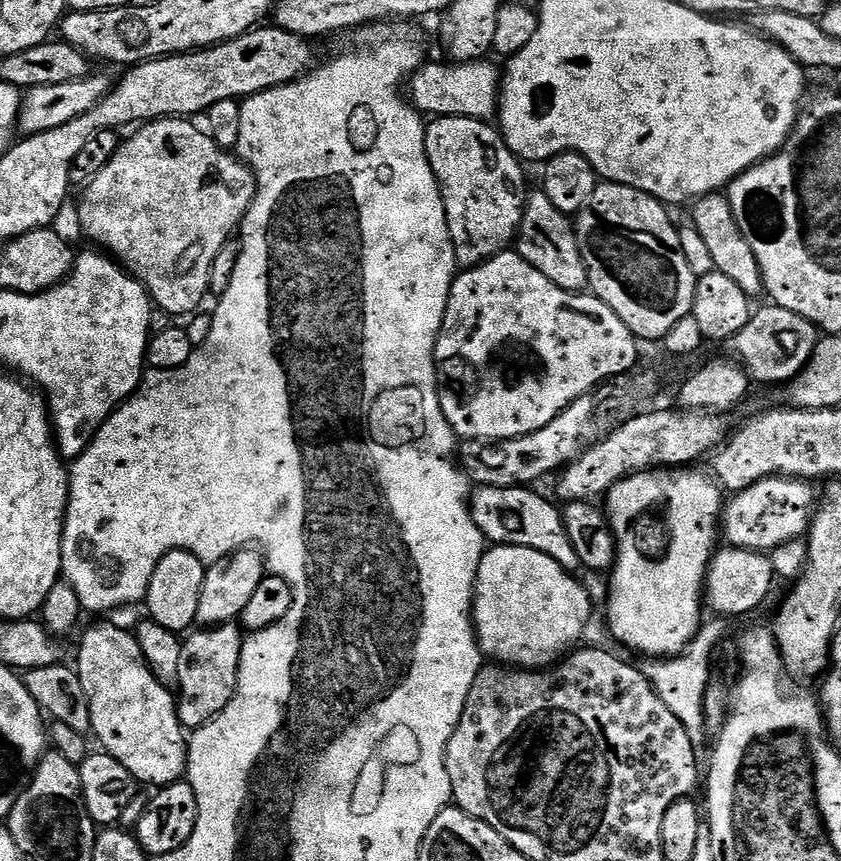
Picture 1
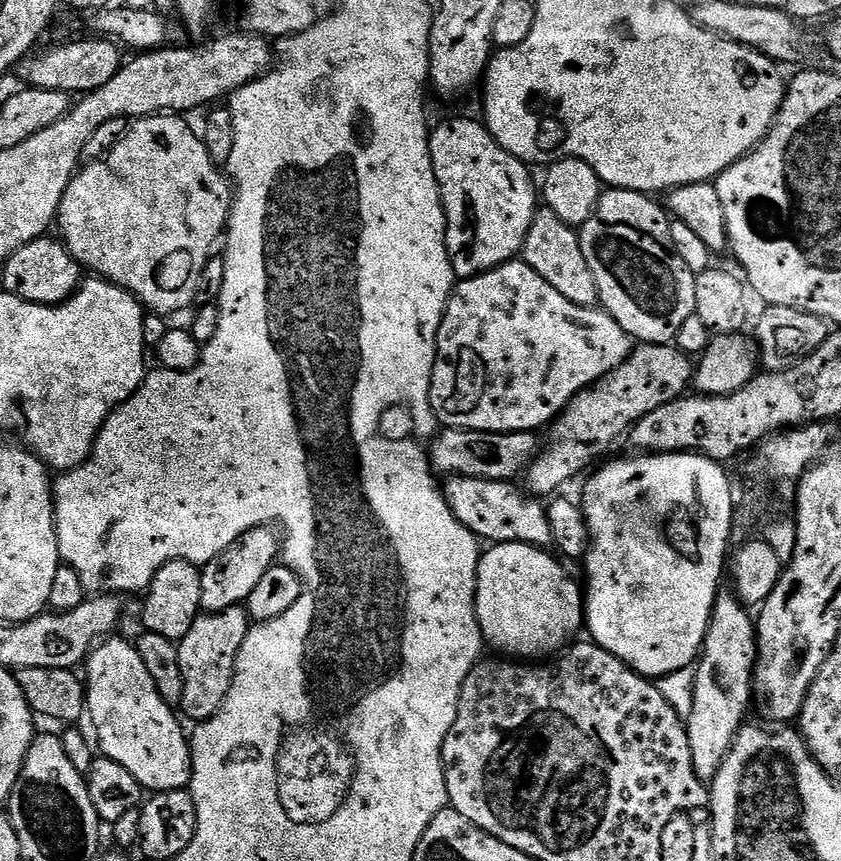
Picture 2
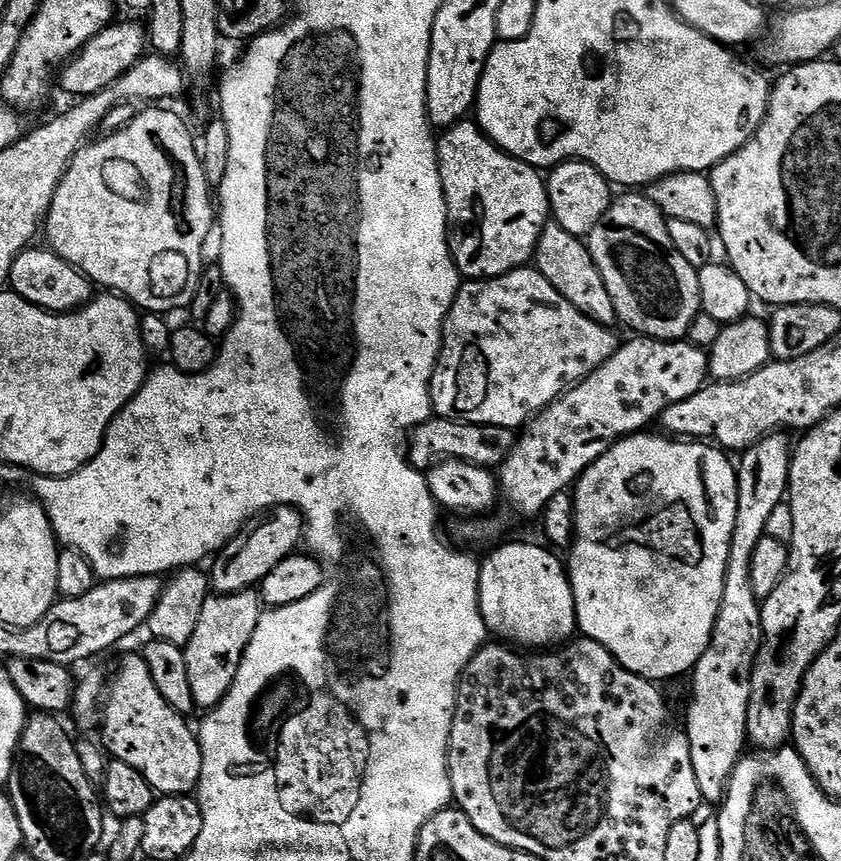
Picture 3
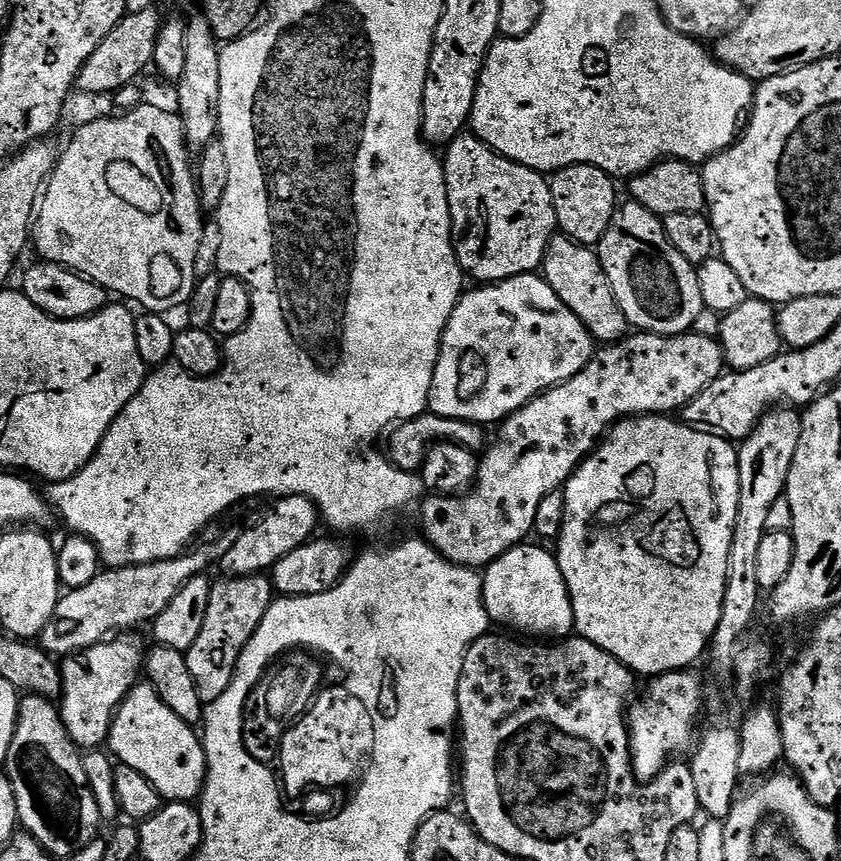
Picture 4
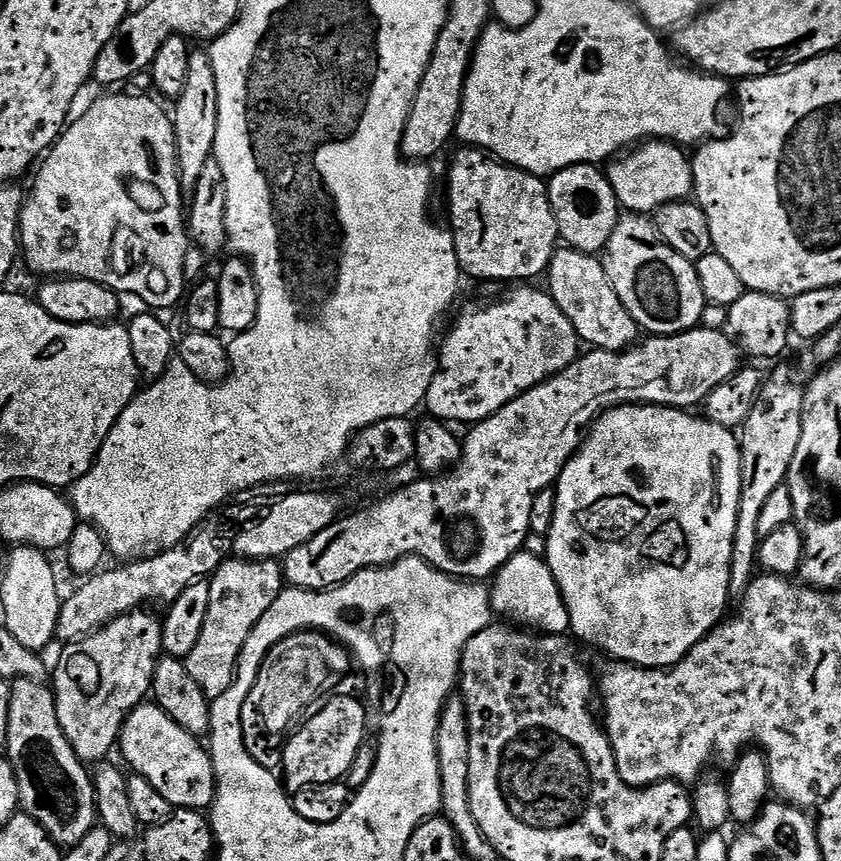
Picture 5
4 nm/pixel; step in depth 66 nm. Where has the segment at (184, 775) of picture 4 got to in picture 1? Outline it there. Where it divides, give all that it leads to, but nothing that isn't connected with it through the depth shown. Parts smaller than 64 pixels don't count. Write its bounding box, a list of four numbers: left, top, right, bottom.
[74,624,188,786]

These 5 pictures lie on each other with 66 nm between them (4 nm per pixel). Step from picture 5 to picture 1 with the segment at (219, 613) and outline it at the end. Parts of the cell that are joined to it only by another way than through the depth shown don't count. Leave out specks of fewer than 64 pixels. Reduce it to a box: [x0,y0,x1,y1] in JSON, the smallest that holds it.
[174,622,246,730]

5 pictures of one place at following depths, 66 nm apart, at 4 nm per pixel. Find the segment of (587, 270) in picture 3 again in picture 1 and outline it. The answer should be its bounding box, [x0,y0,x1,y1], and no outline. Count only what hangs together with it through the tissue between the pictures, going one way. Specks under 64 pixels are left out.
[514,190,588,292]

